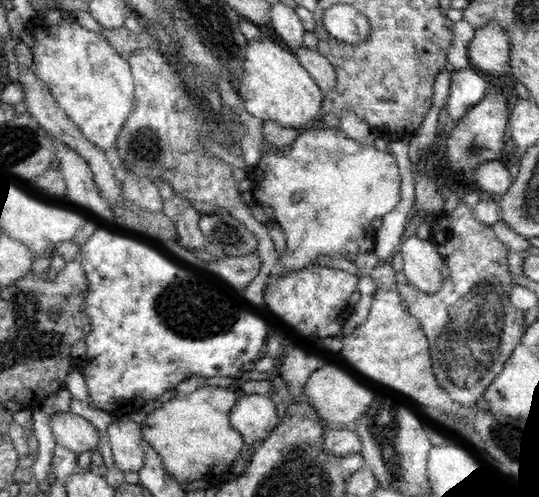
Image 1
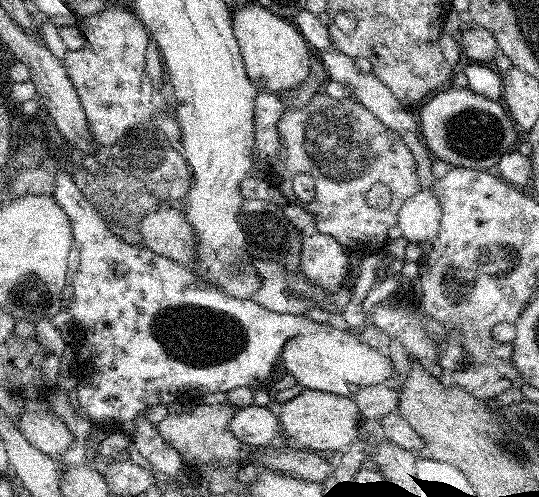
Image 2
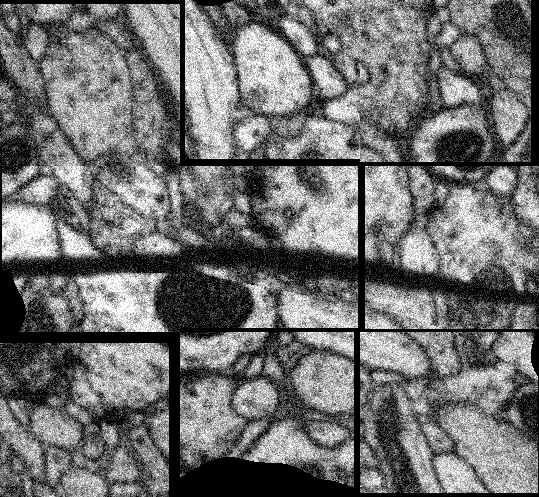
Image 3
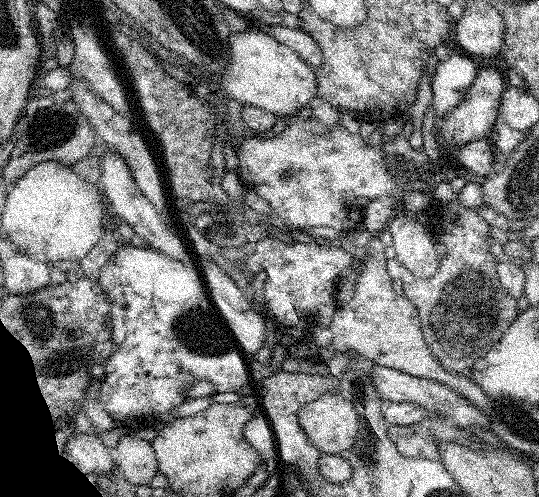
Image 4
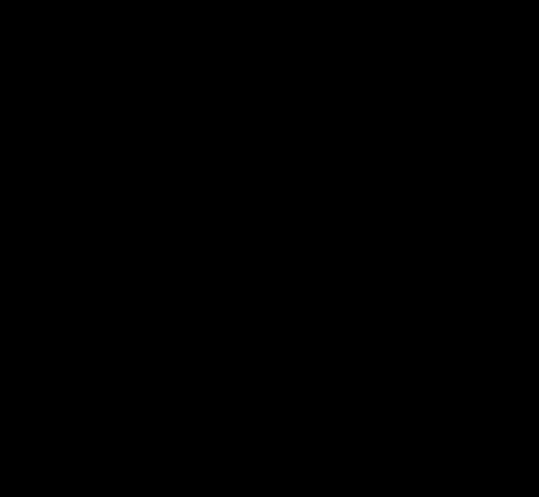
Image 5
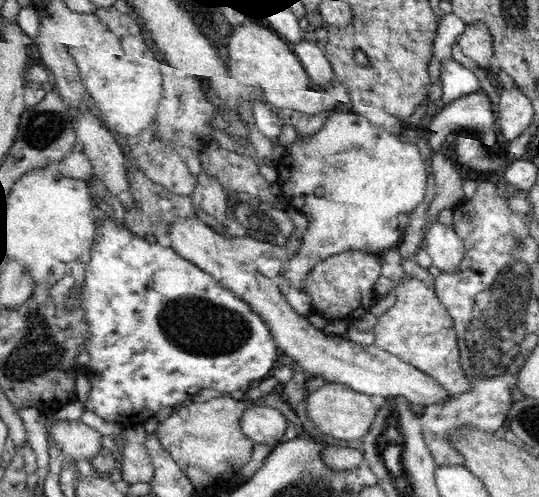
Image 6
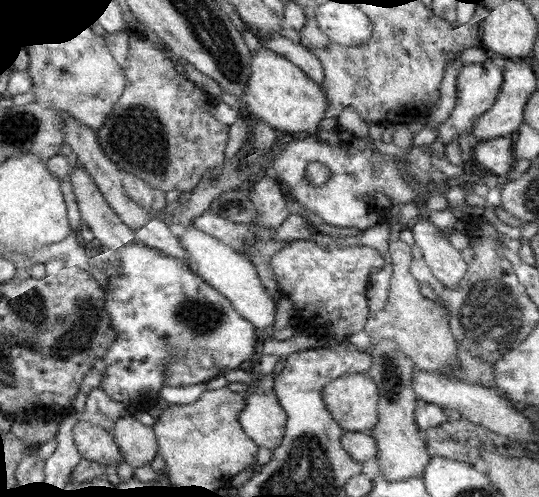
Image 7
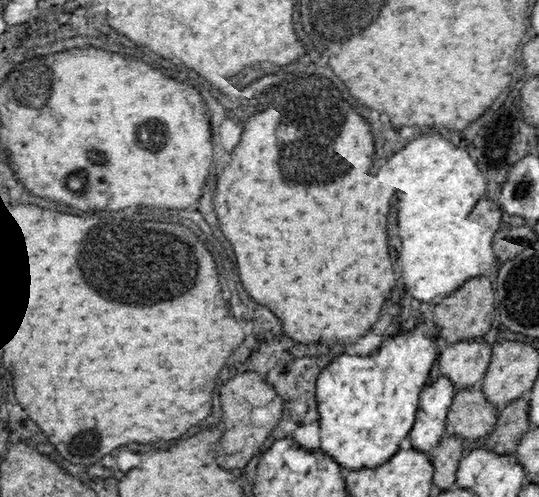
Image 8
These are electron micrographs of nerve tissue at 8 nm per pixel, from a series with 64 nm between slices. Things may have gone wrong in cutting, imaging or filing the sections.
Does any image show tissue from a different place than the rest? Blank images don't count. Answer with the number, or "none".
8

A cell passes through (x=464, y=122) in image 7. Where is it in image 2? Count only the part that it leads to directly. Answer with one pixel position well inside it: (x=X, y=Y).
(x=482, y=78)

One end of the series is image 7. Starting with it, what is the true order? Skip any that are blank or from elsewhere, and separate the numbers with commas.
7, 4, 1, 6, 3, 2

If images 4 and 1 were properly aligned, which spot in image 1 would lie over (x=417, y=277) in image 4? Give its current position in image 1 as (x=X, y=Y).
(x=423, y=300)

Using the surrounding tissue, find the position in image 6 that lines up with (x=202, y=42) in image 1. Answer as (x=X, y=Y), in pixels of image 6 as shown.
(x=191, y=32)

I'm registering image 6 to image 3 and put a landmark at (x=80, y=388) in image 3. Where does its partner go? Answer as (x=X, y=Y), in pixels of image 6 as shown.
(x=93, y=396)

